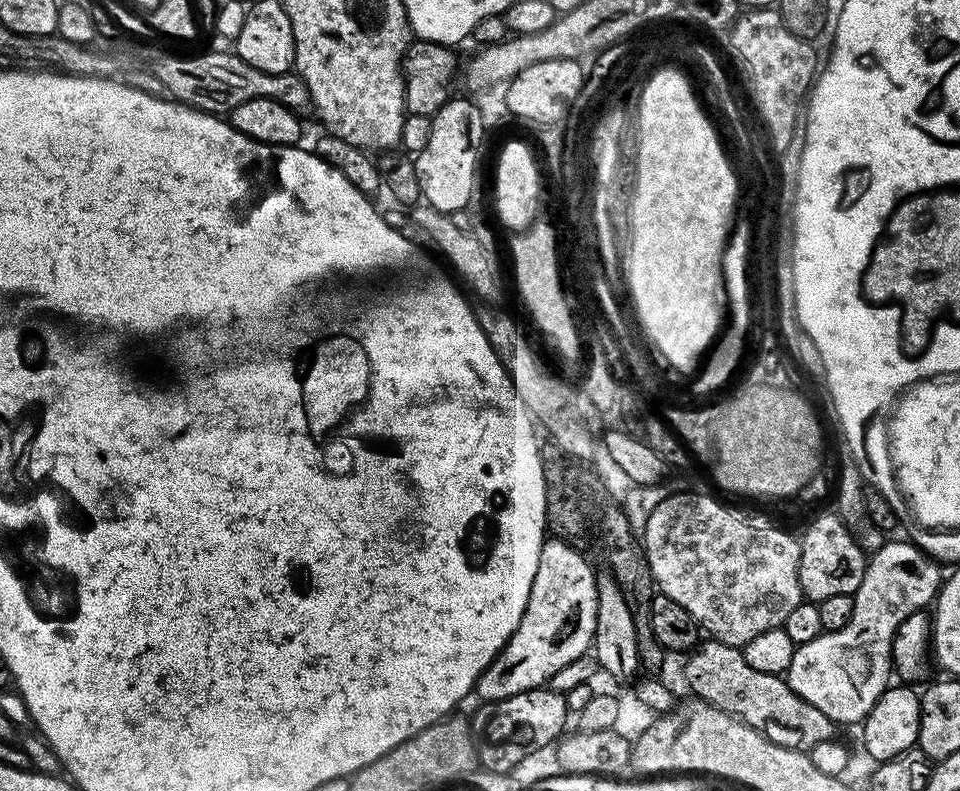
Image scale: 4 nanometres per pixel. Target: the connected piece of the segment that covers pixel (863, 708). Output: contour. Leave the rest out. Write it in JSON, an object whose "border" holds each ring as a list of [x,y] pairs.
{"border":[[[896,540],[885,542],[876,552],[867,557],[862,574],[862,582],[856,595],[851,597],[852,613],[841,628],[825,630],[818,638],[799,645],[793,654],[793,660],[786,673],[786,681],[794,694],[800,695],[806,702],[822,710],[836,726],[842,724],[859,725],[870,714],[874,702],[888,687],[893,679],[892,640],[899,626],[915,612],[921,611],[927,602],[935,601],[940,591],[942,575],[941,565],[927,552],[911,542]]]}

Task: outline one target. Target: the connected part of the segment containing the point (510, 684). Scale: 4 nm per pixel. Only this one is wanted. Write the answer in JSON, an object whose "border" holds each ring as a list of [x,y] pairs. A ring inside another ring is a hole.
{"border":[[[548,538],[545,539],[542,550],[538,554],[538,574],[534,574],[534,582],[532,583],[532,589],[530,590],[530,598],[526,602],[526,610],[522,614],[522,618],[518,622],[518,626],[514,630],[514,634],[508,639],[508,644],[496,655],[495,660],[489,664],[488,669],[484,671],[481,676],[476,680],[476,687],[474,689],[475,695],[480,695],[484,702],[495,702],[497,700],[505,700],[506,698],[514,698],[514,694],[522,694],[526,690],[531,688],[539,688],[548,680],[551,676],[559,674],[563,668],[571,666],[575,660],[580,660],[584,655],[589,655],[590,649],[593,647],[593,640],[595,638],[596,628],[596,615],[598,614],[599,606],[599,594],[597,592],[598,582],[596,582],[596,576],[592,573],[592,568],[571,548],[569,541],[564,538]]]}

